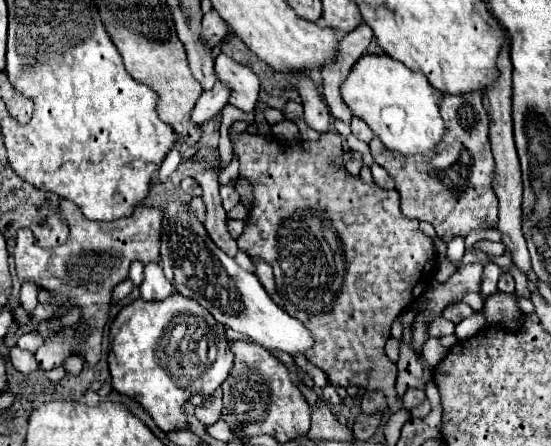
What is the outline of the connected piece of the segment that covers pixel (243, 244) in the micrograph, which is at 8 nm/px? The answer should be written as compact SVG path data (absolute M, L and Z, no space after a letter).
M324 132L322 138L318 142L294 142L292 146L288 146L288 142L276 142L270 138L260 138L258 134L236 134L234 136L234 152L236 158L240 162L240 178L246 178L252 184L252 192L254 192L254 202L252 202L252 218L246 222L244 232L238 238L238 248L242 252L246 252L252 260L260 258L262 262L268 262L274 270L274 278L276 278L276 290L282 298L284 310L288 314L292 314L294 318L298 318L308 330L310 334L316 338L316 346L312 346L312 350L308 350L306 360L312 362L314 366L318 366L320 370L326 372L328 380L334 386L360 386L366 390L382 390L386 394L388 404L396 402L396 390L394 390L394 382L396 382L396 364L388 360L388 356L384 354L384 344L390 338L390 326L392 322L400 316L402 310L406 310L406 306L410 306L416 298L420 298L426 288L428 288L428 278L432 274L434 268L434 246L432 246L432 238L428 238L420 228L418 228L418 220L410 220L406 216L402 216L400 212L400 198L396 190L384 190L378 186L370 186L364 184L358 176L350 176L344 168L332 168L330 166L330 158L342 154L342 140L340 134L334 132Z

